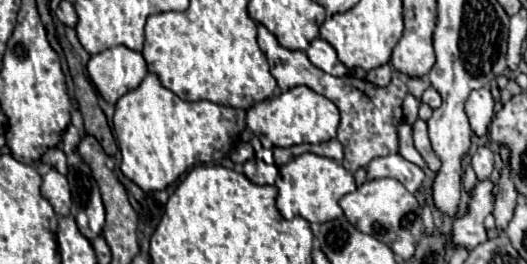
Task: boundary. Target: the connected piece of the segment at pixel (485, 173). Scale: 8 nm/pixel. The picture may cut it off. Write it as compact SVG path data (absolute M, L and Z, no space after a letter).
M477 147L477 151L471 157L471 167L473 167L473 171L475 171L479 181L483 181L483 179L487 179L491 175L493 163L495 163L493 161L493 153L487 147Z

